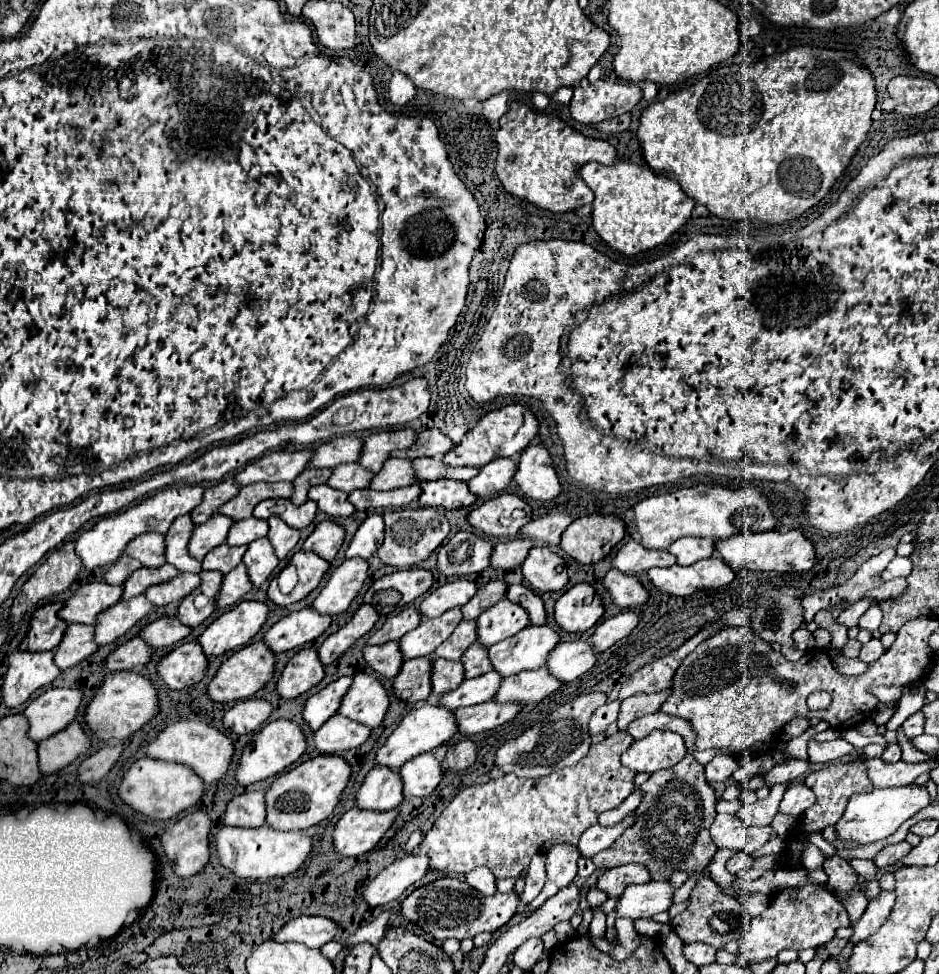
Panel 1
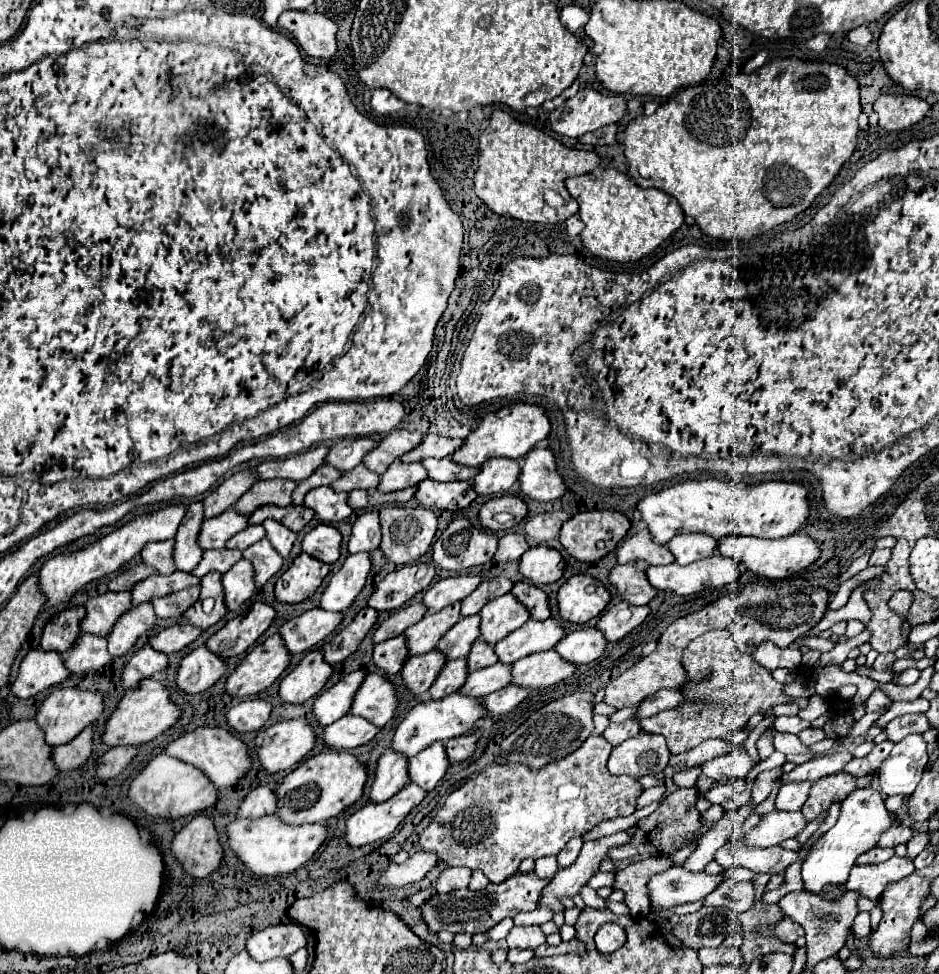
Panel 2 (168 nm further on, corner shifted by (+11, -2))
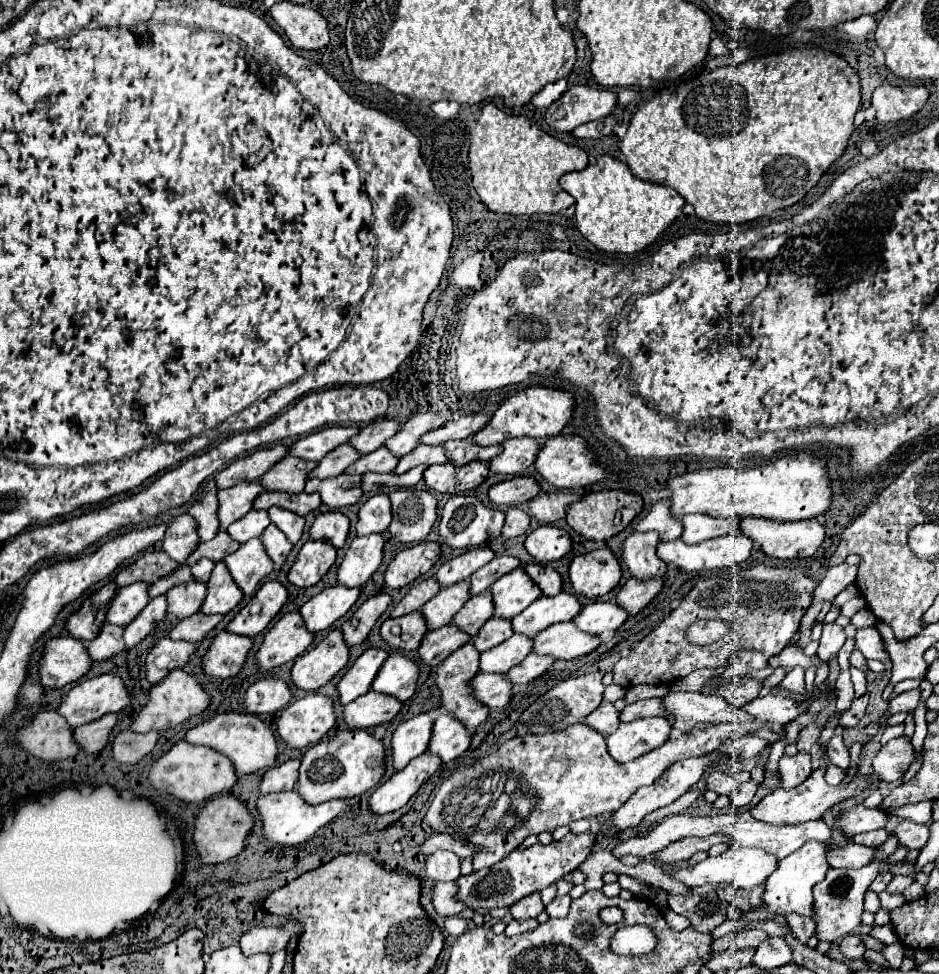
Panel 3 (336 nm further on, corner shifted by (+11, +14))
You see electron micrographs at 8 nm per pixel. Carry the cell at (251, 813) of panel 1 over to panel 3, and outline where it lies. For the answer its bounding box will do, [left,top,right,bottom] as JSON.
[260,758,300,794]

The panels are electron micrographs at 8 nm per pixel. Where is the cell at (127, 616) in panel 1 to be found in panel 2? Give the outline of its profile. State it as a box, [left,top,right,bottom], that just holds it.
[106,602,156,656]

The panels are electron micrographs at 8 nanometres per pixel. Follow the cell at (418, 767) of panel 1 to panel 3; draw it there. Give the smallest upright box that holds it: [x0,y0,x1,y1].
[428,712,472,762]

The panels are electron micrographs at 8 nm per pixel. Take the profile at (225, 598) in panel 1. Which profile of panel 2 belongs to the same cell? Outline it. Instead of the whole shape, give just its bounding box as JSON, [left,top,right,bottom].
[222,560,252,610]

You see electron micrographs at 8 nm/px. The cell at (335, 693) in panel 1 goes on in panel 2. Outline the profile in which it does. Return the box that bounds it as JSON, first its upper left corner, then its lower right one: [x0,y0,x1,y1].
[312,670,366,726]

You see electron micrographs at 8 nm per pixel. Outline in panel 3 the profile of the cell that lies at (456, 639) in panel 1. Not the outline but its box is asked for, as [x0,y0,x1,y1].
[454,590,494,638]

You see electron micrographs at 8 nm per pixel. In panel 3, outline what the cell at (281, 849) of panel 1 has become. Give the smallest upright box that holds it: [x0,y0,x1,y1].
[258,790,350,846]

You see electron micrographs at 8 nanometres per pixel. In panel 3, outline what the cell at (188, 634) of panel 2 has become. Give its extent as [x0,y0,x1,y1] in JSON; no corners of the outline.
[170,612,224,642]

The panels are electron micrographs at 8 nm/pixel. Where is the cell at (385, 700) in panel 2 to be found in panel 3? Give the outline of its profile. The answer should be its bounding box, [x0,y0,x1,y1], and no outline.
[372,654,420,702]

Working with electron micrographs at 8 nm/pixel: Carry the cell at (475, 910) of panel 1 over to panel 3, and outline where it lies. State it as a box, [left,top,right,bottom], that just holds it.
[458,832,596,910]

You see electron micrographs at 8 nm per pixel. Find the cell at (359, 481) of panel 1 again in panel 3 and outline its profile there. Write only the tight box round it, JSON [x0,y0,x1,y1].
[348,448,398,474]

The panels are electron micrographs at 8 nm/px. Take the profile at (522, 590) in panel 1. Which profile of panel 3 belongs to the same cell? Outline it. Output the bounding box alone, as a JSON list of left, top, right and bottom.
[526,564,562,596]

